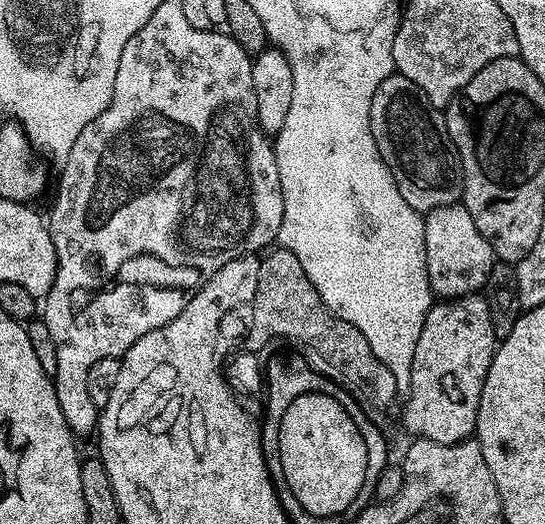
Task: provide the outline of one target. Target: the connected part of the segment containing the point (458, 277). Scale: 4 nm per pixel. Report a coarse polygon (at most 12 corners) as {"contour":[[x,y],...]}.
{"contour":[[463,203],[423,216],[432,293],[486,285],[495,252]]}

